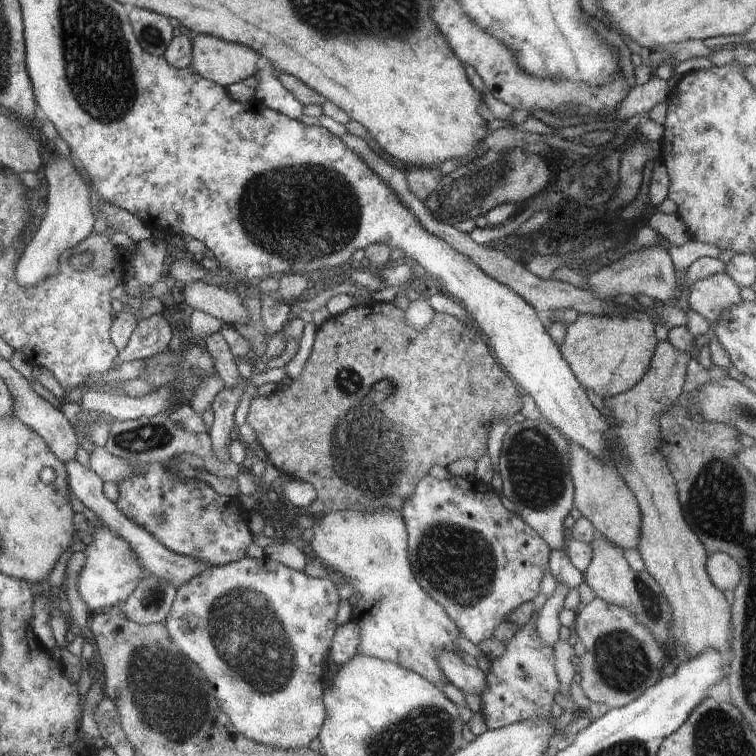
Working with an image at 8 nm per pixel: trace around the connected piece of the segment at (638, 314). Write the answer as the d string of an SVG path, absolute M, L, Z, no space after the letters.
M628 309L627 313L619 315L585 315L579 314L575 322L567 326L566 335L560 345L561 355L572 369L574 376L583 384L584 388L592 388L603 399L630 390L642 380L648 370L658 340L652 317L642 309L636 311Z

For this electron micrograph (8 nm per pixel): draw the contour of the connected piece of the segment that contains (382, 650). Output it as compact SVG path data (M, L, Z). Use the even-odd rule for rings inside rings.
M378 509L373 513L357 513L351 510L332 511L318 516L318 522L312 528L314 536L307 544L309 550L315 557L322 560L330 572L342 572L346 578L350 578L354 592L361 598L352 614L352 620L357 624L361 636L357 652L378 657L414 671L438 688L440 685L450 683L438 668L435 654L440 649L446 649L460 656L463 652L455 649L453 642L460 637L460 630L446 614L444 608L430 598L430 595L418 584L410 564L408 535L401 512L394 509Z

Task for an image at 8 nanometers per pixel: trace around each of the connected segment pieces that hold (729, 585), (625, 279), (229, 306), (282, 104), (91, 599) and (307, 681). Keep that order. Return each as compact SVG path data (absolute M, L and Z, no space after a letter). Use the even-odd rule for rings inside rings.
M709 554L706 559L708 578L724 593L734 590L741 581L739 564L729 554Z
M662 235L659 236L659 241L648 247L644 247L634 252L627 252L623 258L610 263L606 268L602 268L586 278L590 286L592 286L590 292L606 296L617 296L618 294L646 294L654 300L666 302L668 299L672 299L676 294L676 279L674 265L666 249L670 242Z
M192 281L185 284L183 293L186 304L194 311L205 312L226 325L234 326L249 321L247 308L236 292L203 281Z
M258 68L254 76L258 79L258 85L254 89L254 98L264 101L268 108L278 111L288 118L306 120L302 114L304 105L282 86L274 73Z
M86 507L83 514L86 517L86 522L96 528L96 534L94 534L93 542L87 545L84 551L87 556L86 564L79 576L77 585L81 597L92 612L103 612L114 607L115 604L125 603L136 590L138 583L148 576L148 572L142 566L132 547L122 537L106 527L91 524L97 517L93 510Z
M244 557L242 560L228 563L227 565L210 567L202 574L183 584L175 594L170 612L168 612L163 626L169 632L176 648L190 658L204 672L208 682L215 688L214 696L216 696L216 700L220 703L219 707L228 715L235 729L243 737L269 747L301 749L308 747L312 740L319 738L327 715L322 702L321 680L324 679L322 660L329 653L335 628L337 627L336 613L338 612L338 606L340 606L340 600L336 585L334 585L331 578L315 579L304 572L295 571L268 557L262 561Z

